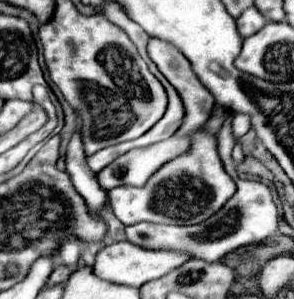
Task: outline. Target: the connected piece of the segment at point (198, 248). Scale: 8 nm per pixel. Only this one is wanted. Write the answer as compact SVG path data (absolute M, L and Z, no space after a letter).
M238 181L236 195L208 221L190 227L174 227L174 225L156 225L156 223L136 223L126 227L126 239L138 247L162 249L162 251L190 251L194 259L202 259L208 263L220 261L226 253L250 245L260 243L270 235L278 235L278 213L272 201L270 189L258 181Z

